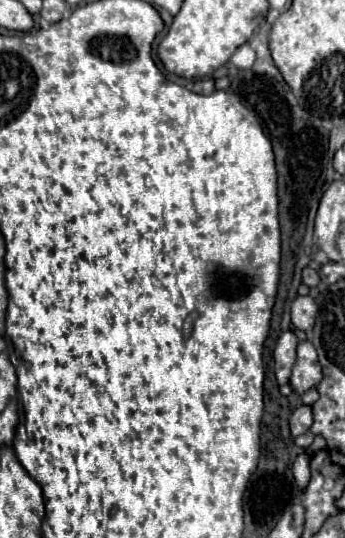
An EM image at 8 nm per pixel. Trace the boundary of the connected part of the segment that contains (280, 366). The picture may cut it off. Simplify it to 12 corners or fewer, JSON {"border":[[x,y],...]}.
{"border":[[285,331],[275,345],[275,375],[283,385],[295,363],[297,337]]}

